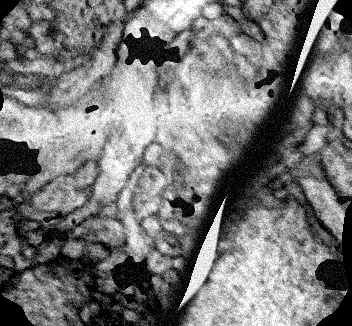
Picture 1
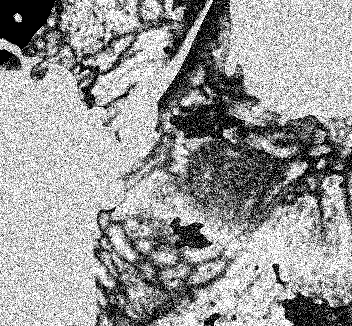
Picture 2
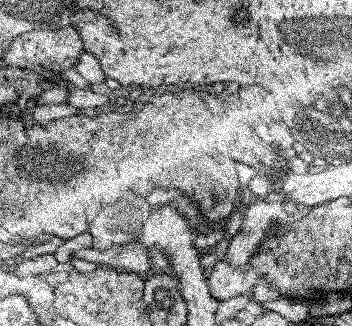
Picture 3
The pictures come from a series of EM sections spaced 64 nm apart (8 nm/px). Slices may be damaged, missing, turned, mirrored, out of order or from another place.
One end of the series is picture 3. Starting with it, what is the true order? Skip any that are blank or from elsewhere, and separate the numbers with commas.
3, 2, 1

